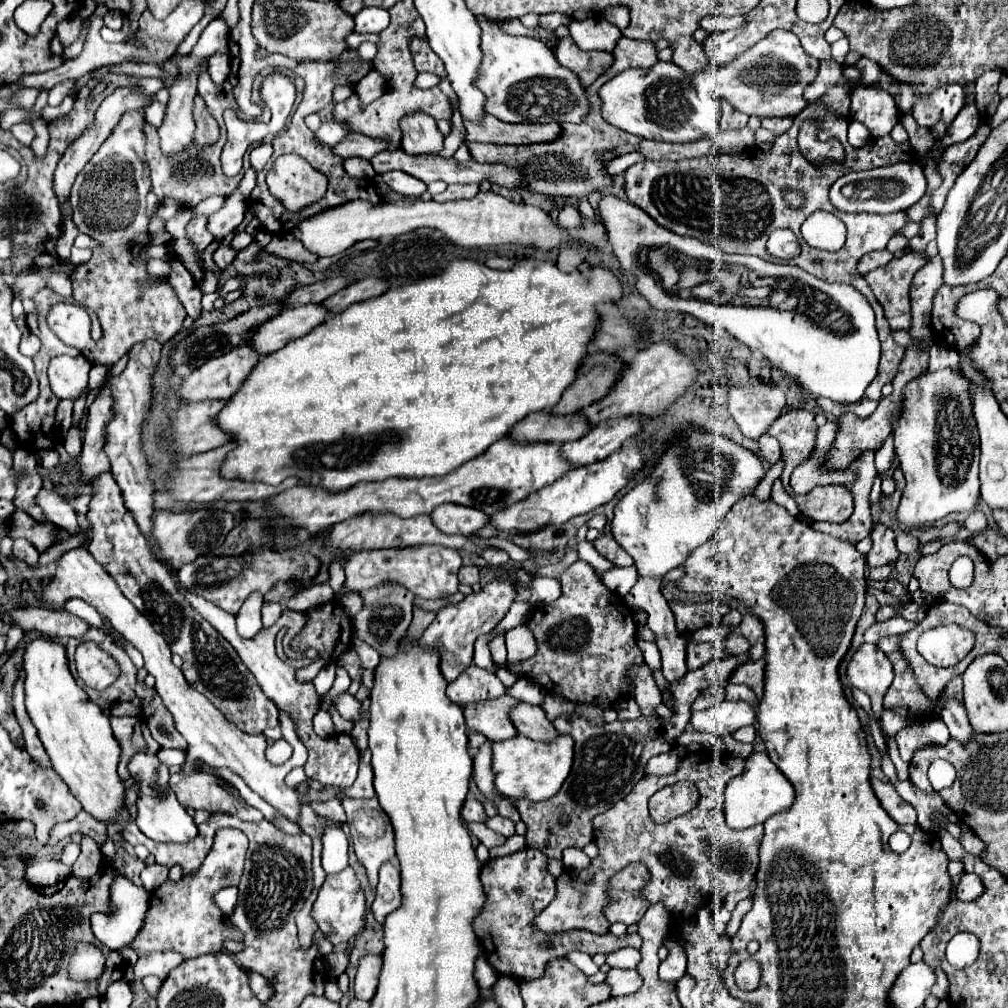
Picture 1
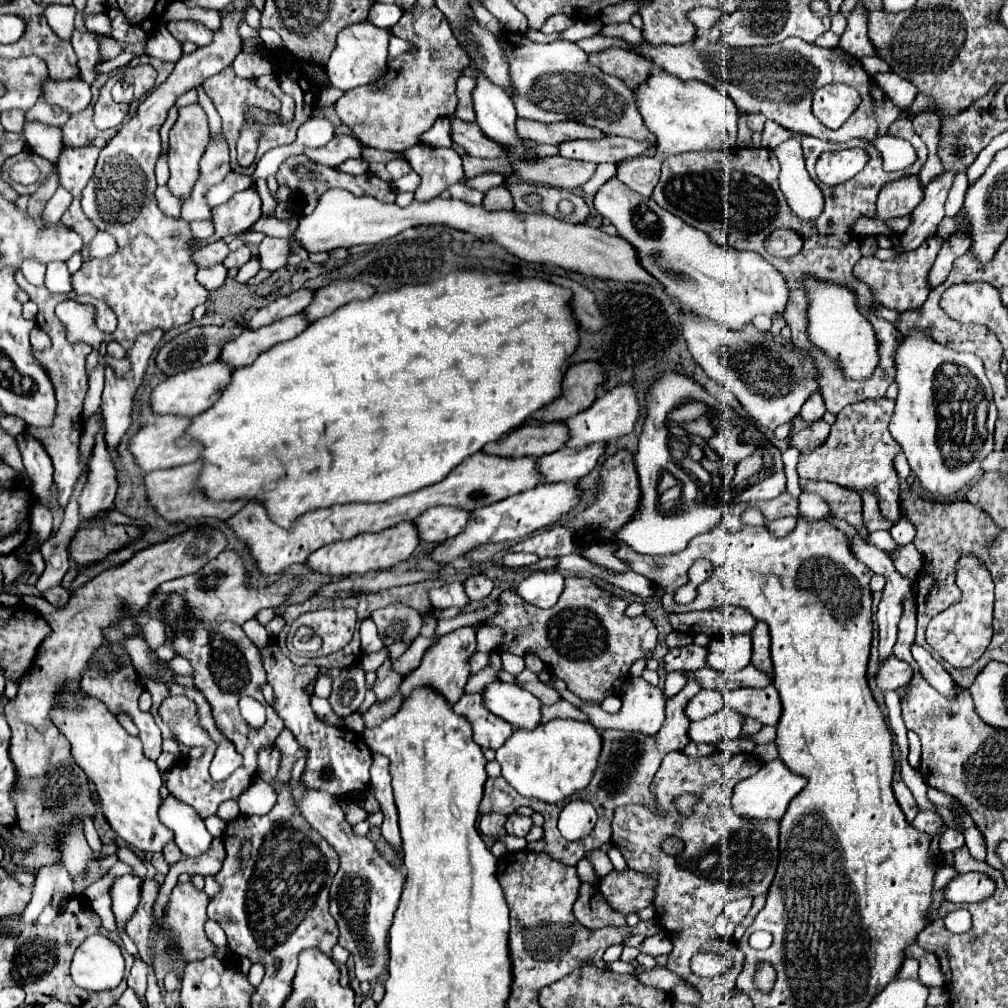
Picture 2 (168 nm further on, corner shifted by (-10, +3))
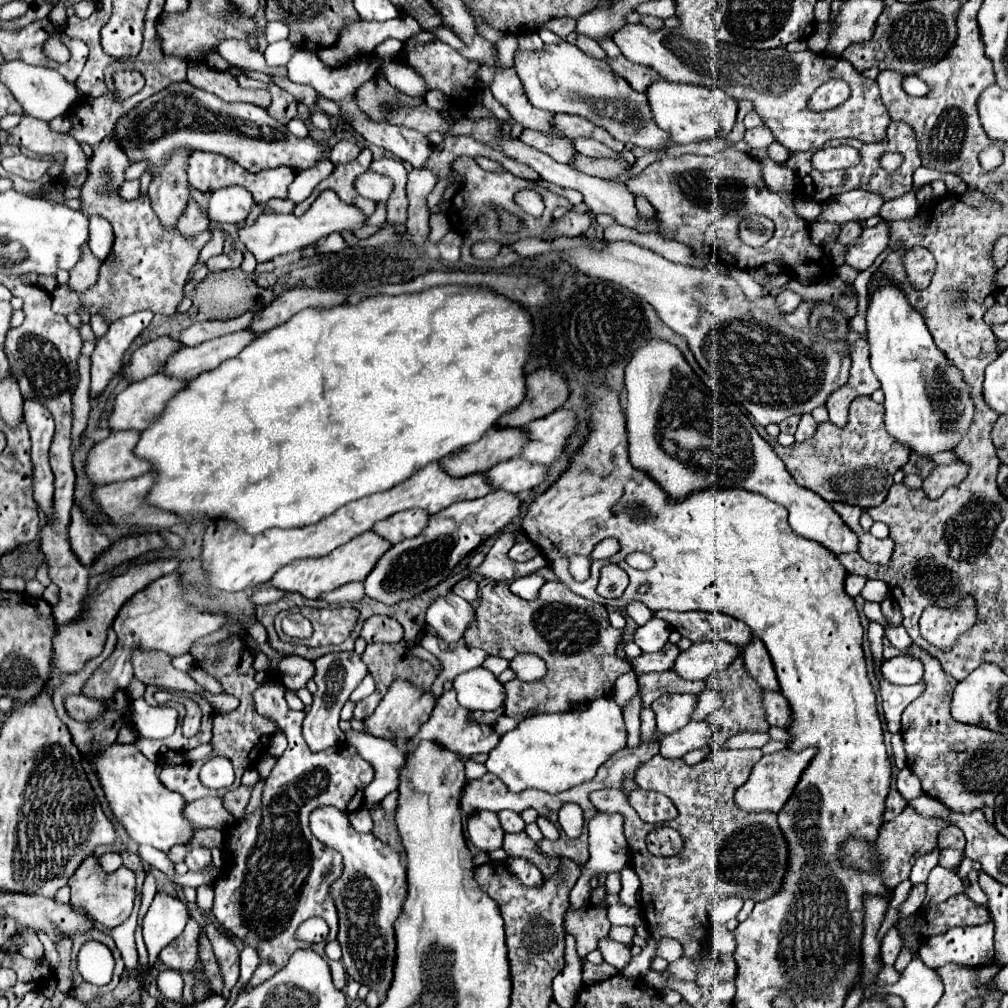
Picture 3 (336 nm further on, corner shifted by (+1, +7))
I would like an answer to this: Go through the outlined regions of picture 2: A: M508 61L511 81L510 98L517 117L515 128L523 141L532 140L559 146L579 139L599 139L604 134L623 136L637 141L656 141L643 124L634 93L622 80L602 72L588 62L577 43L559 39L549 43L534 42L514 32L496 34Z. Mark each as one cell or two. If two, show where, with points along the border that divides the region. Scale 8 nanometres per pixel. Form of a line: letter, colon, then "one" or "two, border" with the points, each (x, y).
A: two, border (519, 117), (544, 122), (561, 120), (579, 121), (596, 127), (604, 133)

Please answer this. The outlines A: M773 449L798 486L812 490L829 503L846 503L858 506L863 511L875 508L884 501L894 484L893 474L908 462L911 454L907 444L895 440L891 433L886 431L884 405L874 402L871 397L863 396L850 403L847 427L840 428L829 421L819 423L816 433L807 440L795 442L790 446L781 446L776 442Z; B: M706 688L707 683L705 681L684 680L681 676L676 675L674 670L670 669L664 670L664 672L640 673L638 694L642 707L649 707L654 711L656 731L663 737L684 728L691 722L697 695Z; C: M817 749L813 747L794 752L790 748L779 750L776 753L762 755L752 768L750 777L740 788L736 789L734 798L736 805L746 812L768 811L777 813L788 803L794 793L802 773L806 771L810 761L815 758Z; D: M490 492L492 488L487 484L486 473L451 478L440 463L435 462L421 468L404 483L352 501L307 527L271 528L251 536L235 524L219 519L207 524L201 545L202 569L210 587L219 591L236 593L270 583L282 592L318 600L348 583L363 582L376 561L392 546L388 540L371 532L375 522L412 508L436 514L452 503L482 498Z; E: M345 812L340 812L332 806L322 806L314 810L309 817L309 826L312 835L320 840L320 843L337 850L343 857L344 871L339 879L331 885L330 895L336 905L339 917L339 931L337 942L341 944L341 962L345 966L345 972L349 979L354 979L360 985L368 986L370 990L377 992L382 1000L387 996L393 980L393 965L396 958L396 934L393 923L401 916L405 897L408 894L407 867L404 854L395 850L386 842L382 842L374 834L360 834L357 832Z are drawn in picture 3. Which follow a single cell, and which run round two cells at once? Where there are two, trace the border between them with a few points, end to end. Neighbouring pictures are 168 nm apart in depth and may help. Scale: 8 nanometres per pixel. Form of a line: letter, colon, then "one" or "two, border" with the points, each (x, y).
A: one
B: two, border (696, 695), (678, 692), (663, 693), (649, 707)
C: one
D: two, border (370, 531), (359, 533), (321, 557), (296, 559), (284, 565), (269, 582)
E: one

